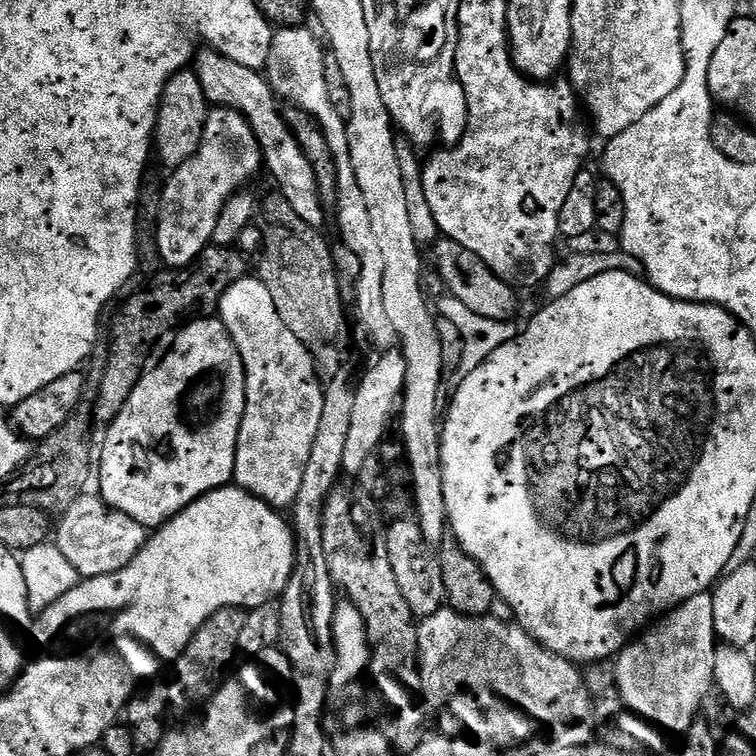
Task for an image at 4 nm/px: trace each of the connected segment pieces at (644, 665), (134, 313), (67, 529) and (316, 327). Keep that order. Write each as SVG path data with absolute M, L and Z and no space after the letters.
M699 592L694 598L683 600L660 622L649 636L641 635L615 657L616 682L629 711L663 731L684 734L699 713L698 698L715 679L718 637L714 630L712 592Z
M236 246L206 247L185 268L157 271L156 280L150 281L141 292L134 293L132 297L129 295L125 299L116 316L110 321L116 338L111 341L112 357L109 360L109 372L95 406L94 420L97 425L107 426L116 421L130 394L134 394L140 375L149 363L148 348L159 342L163 332L173 331L172 323L175 322L176 316L204 318L215 313L226 290L230 290L234 282L249 275L248 264L238 249Z
M85 494L59 517L54 528L54 543L66 554L74 570L82 578L114 574L122 570L142 550L150 535L149 529L143 528L130 514L122 514L111 508L98 494Z
M275 195L269 198L265 208L263 205L258 216L258 228L260 224L260 232L264 235L264 253L260 256L258 276L263 280L266 290L270 290L270 298L274 298L274 306L282 322L286 322L286 326L290 326L290 330L294 330L294 334L298 334L301 342L312 351L321 384L336 386L348 364L348 320L344 317L344 304L340 301L342 281L336 270L334 252L320 237L321 229L312 228L306 223L283 195Z

